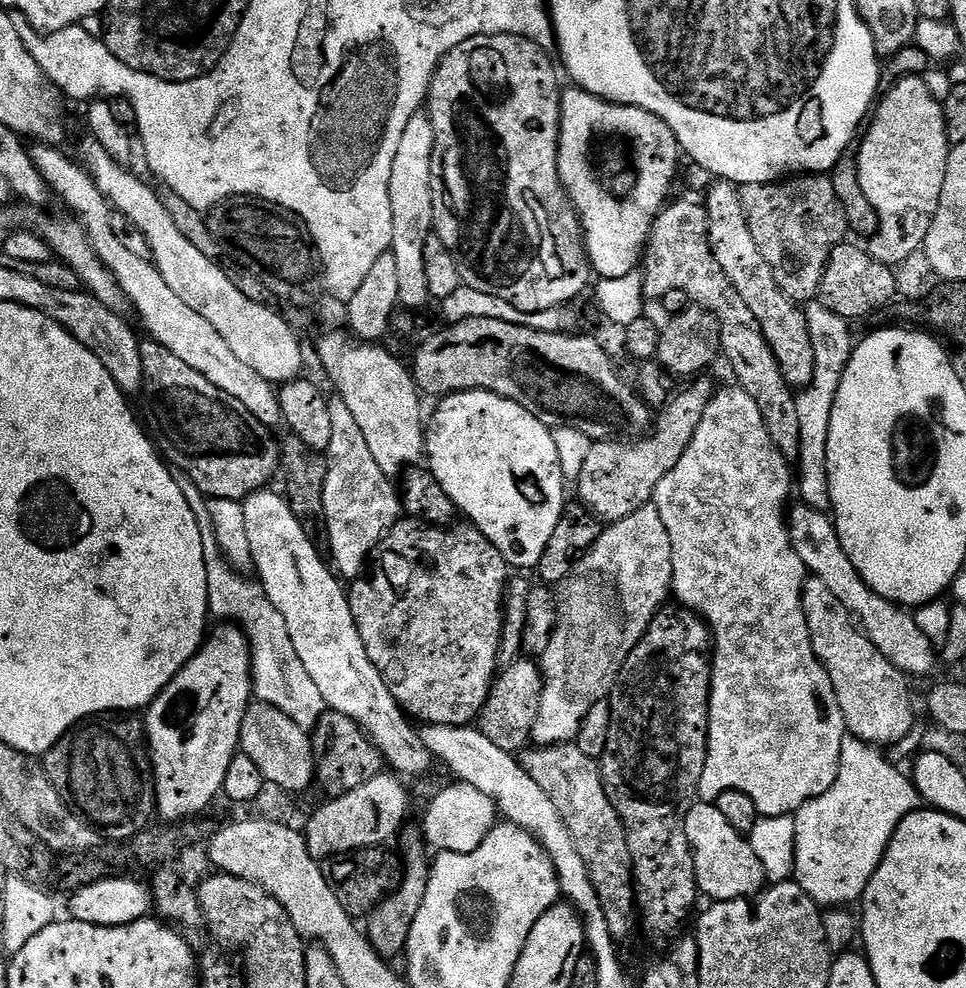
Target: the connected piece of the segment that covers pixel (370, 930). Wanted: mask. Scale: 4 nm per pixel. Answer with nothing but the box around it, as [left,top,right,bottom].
[366,827,430,958]

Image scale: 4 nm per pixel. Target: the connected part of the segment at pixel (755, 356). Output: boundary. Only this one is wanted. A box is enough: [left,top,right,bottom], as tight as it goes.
[642,199,800,458]

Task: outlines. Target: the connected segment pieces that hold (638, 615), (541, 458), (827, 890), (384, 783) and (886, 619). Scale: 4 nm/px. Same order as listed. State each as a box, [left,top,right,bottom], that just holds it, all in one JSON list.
[[530,506,671,745],[426,392,566,569],[748,738,922,906],[302,774,408,858],[786,502,938,678]]

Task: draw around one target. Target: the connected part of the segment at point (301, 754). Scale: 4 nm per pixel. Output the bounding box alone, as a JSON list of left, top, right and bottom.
[239,704,314,794]

